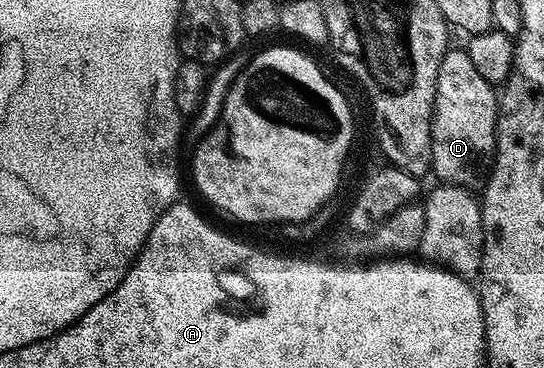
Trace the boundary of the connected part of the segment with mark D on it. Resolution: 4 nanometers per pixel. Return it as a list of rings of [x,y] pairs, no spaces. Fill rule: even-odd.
[[[450,47],[446,52],[443,62],[439,66],[439,74],[437,75],[437,93],[433,99],[433,137],[431,138],[431,172],[432,175],[438,176],[441,184],[454,184],[460,188],[477,190],[484,185],[493,166],[493,158],[497,151],[497,118],[499,115],[499,92],[494,85],[487,82],[487,78],[483,78],[483,74],[479,74],[479,70],[475,70],[474,64],[471,63],[468,51],[464,47]]]

